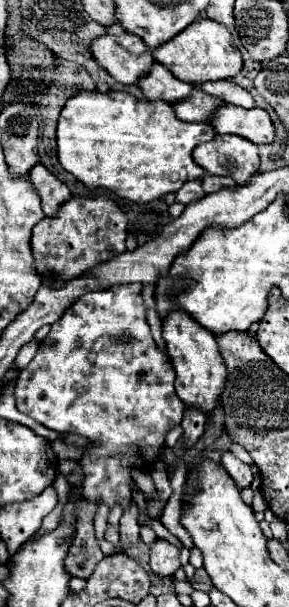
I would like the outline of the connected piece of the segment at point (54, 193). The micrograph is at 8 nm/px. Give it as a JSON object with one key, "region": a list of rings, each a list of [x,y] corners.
{"region":[[[36,164],[28,176],[42,200],[42,208],[46,216],[56,216],[58,208],[72,198],[68,186],[62,184],[56,176],[52,176],[42,164]]]}

